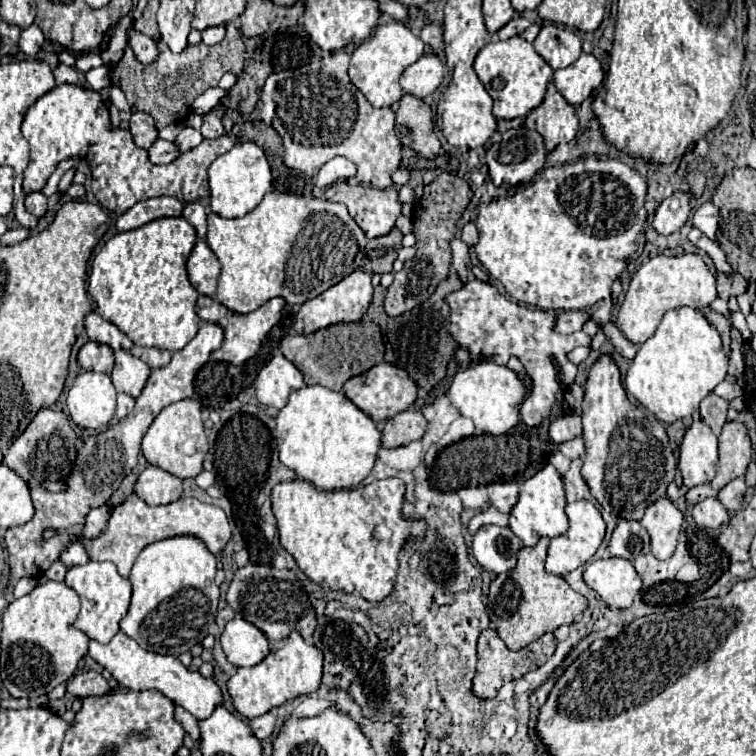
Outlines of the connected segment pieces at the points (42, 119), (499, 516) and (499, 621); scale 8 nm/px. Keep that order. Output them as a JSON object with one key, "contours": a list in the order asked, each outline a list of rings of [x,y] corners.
{"contours":[[[[70,83],[56,85],[28,109],[22,123],[22,135],[30,143],[30,165],[24,171],[22,182],[24,193],[40,191],[60,161],[86,159],[92,171],[94,197],[104,209],[116,215],[122,215],[138,201],[150,197],[168,195],[182,203],[206,197],[208,167],[214,159],[234,147],[234,141],[228,135],[222,135],[216,139],[204,139],[198,147],[180,155],[170,165],[152,165],[148,151],[134,145],[130,131],[112,125],[110,111],[100,93]]],[[[490,507],[488,511],[480,511],[476,517],[470,519],[468,531],[474,535],[478,531],[478,527],[482,527],[482,525],[498,525],[503,527],[508,526],[509,521],[510,515],[508,513],[502,513],[502,511],[494,509],[494,507]]],[[[548,537],[534,547],[524,547],[518,553],[518,565],[512,573],[498,575],[490,585],[488,613],[494,615],[494,627],[510,651],[520,651],[544,633],[552,633],[562,625],[572,625],[574,619],[588,607],[584,595],[570,589],[570,585],[556,575],[546,573],[545,561]]]]}

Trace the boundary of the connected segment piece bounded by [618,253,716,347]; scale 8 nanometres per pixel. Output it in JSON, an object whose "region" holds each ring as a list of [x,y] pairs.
{"region":[[[694,253],[678,257],[658,255],[648,263],[644,263],[638,269],[638,273],[632,277],[626,297],[618,311],[618,329],[624,333],[628,341],[632,341],[638,347],[654,335],[662,315],[668,309],[676,307],[702,309],[710,305],[714,299],[716,299],[716,281],[700,255]]]}

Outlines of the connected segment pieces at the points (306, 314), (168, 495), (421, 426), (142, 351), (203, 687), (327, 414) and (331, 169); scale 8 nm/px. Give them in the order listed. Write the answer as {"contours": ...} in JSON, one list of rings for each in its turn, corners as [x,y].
{"contours":[[[[356,269],[354,273],[344,277],[340,283],[326,289],[322,295],[306,301],[300,307],[300,311],[296,313],[294,329],[300,335],[308,335],[308,333],[316,333],[316,331],[324,329],[324,327],[330,327],[330,325],[336,325],[336,323],[356,323],[366,313],[366,309],[370,305],[370,299],[372,299],[370,275],[366,271],[362,271],[362,269]]],[[[150,465],[138,475],[134,493],[148,505],[166,505],[182,497],[182,479]]],[[[406,409],[386,421],[382,431],[382,447],[386,449],[404,447],[420,439],[424,435],[424,429],[426,429],[424,415],[416,409]]],[[[134,345],[130,349],[132,355],[140,357],[144,363],[148,363],[150,369],[158,369],[158,367],[164,367],[170,363],[170,357],[172,353],[170,351],[164,351],[164,349],[154,349],[154,347],[140,347],[140,345]]],[[[118,631],[112,637],[112,641],[106,645],[92,639],[90,647],[88,647],[88,655],[98,665],[108,669],[120,685],[124,685],[132,691],[156,689],[156,691],[164,693],[168,699],[172,699],[174,703],[182,705],[186,711],[190,711],[196,719],[206,719],[214,711],[214,707],[222,703],[222,693],[220,693],[218,685],[214,683],[214,679],[206,679],[200,673],[188,671],[180,663],[180,659],[174,655],[158,655],[158,653],[142,649],[136,641],[126,637],[122,631]]],[[[306,385],[290,393],[288,403],[276,417],[273,435],[282,465],[322,491],[358,485],[370,473],[380,449],[380,431],[374,421],[342,391],[332,391],[322,385]]],[[[334,157],[318,171],[318,175],[314,177],[314,185],[320,189],[326,189],[326,187],[334,185],[336,181],[352,179],[354,175],[356,175],[354,163],[350,163],[346,157]]]]}

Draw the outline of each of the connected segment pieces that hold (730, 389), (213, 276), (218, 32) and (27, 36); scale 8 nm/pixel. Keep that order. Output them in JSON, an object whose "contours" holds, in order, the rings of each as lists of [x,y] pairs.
{"contours":[[[[726,380],[719,383],[713,392],[728,401],[742,396],[743,394],[742,389],[736,383],[732,383]]],[[[198,241],[188,259],[188,277],[190,277],[192,287],[200,295],[214,297],[218,275],[220,275],[218,257],[212,253],[212,249],[208,247],[206,241]]],[[[218,25],[218,27],[210,27],[210,29],[204,29],[202,31],[202,41],[206,45],[216,45],[224,39],[224,33],[226,33],[226,27],[224,25]]],[[[30,25],[30,27],[22,29],[18,45],[20,45],[20,49],[22,49],[24,55],[34,57],[40,51],[42,43],[44,43],[44,35],[42,35],[42,31],[36,25]]]]}

